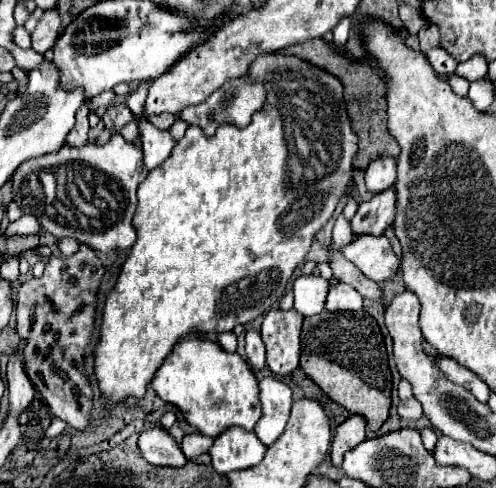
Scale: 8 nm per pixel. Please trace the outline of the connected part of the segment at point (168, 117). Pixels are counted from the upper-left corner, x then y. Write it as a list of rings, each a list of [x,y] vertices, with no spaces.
[[[156,114],[156,116],[150,116],[148,120],[150,120],[156,128],[160,128],[160,130],[168,130],[168,128],[174,124],[176,116],[172,116],[172,114]]]

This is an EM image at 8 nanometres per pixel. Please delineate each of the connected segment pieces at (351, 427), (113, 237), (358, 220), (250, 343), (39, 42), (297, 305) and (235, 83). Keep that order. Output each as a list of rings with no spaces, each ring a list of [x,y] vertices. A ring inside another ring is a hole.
[[[352,414],[348,420],[344,420],[336,432],[334,432],[334,440],[332,440],[332,448],[330,448],[330,456],[332,456],[332,464],[340,466],[344,452],[358,446],[366,436],[364,436],[364,428],[366,428],[366,420],[362,416]]]
[[[112,136],[108,144],[94,146],[86,144],[84,148],[72,148],[64,144],[60,152],[38,156],[36,160],[26,160],[12,176],[14,180],[14,202],[26,212],[40,220],[42,228],[56,238],[76,238],[78,242],[88,244],[100,252],[112,252],[116,248],[126,250],[136,242],[136,226],[134,226],[134,212],[136,212],[136,190],[140,182],[146,178],[146,168],[142,160],[142,150],[136,144],[128,144],[122,136]],[[40,170],[74,170],[74,190],[66,190],[66,206],[68,212],[58,212],[58,216],[46,214],[40,204],[32,198],[32,176]]]
[[[388,188],[376,194],[372,200],[362,202],[350,224],[354,234],[382,236],[394,224],[394,218],[396,218],[396,190]]]
[[[252,328],[246,332],[246,356],[248,356],[248,362],[250,362],[254,368],[262,368],[262,366],[266,364],[264,344],[262,344],[260,332],[256,332],[256,330],[252,330]]]
[[[58,8],[46,10],[44,16],[40,18],[36,30],[32,32],[32,48],[38,54],[44,54],[52,48],[52,44],[56,44],[58,38],[58,28],[60,28],[60,14]]]
[[[320,274],[300,276],[292,284],[294,292],[294,310],[302,316],[314,316],[324,310],[326,294],[328,294],[328,280],[320,278]]]
[[[240,76],[240,78],[236,78],[236,80],[230,80],[230,82],[224,84],[222,88],[218,88],[206,102],[202,102],[202,104],[198,104],[198,106],[192,106],[192,108],[190,108],[190,106],[184,108],[184,110],[180,112],[180,118],[186,120],[188,124],[200,126],[208,136],[212,136],[214,130],[216,130],[216,124],[222,124],[222,122],[226,122],[226,120],[232,122],[232,124],[236,124],[236,126],[248,124],[250,118],[252,118],[252,114],[262,108],[264,100],[266,100],[266,90],[264,90],[264,86],[262,86],[260,82],[254,86],[246,76]],[[210,114],[214,114],[214,120],[216,120],[214,124],[208,120]]]

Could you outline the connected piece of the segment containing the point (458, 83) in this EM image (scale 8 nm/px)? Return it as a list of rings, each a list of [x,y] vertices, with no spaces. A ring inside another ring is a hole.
[[[452,74],[452,76],[448,78],[448,82],[450,82],[450,86],[452,86],[452,90],[454,90],[456,94],[467,96],[468,80],[466,80],[466,78],[462,78],[462,76],[458,76],[458,74]]]

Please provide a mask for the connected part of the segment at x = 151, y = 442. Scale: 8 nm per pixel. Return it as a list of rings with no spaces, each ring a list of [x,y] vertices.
[[[152,426],[140,432],[138,448],[140,448],[140,454],[156,466],[184,466],[186,464],[186,458],[180,446],[172,438],[172,434],[162,426]]]

